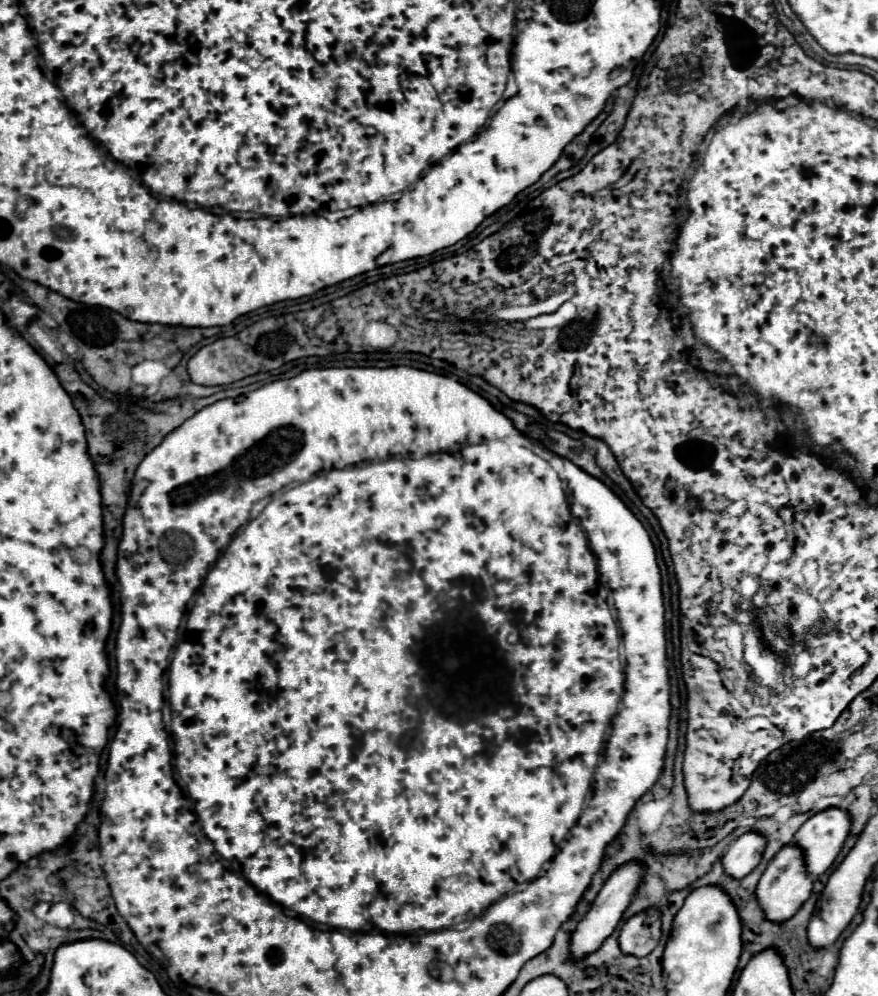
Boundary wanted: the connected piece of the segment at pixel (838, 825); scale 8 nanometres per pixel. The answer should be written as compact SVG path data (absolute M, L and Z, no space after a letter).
M839 807L819 811L801 825L801 829L795 833L795 843L801 847L807 871L813 877L819 877L833 865L849 831L851 817Z

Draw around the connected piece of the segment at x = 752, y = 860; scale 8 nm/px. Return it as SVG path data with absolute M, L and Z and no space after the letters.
M759 831L743 833L731 843L729 851L723 855L725 871L735 879L745 877L759 865L765 847L767 847L767 837L763 833Z

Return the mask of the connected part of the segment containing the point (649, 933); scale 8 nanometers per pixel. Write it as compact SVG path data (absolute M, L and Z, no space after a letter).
M649 907L633 917L629 917L619 933L619 947L627 955L645 957L649 955L661 937L661 911Z

